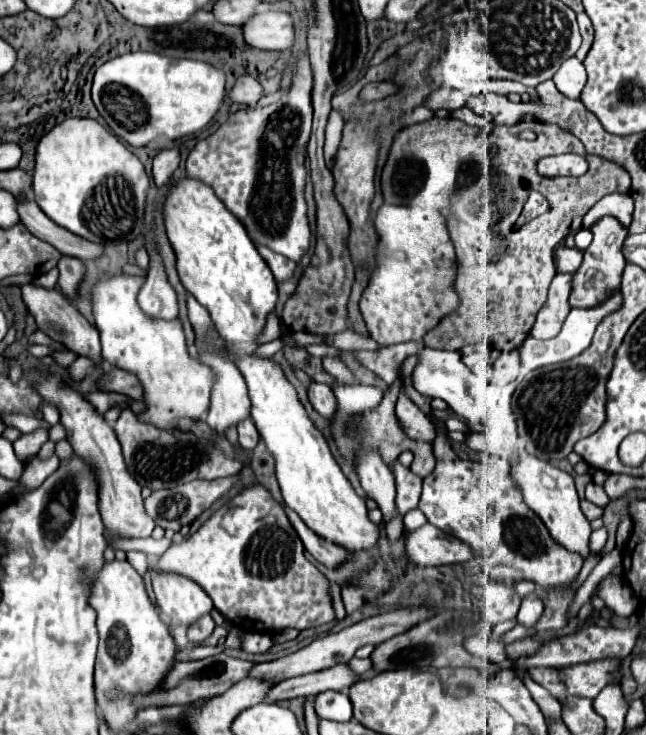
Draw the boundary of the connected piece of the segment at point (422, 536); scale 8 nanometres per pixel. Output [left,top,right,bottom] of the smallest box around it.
[406,524,472,566]

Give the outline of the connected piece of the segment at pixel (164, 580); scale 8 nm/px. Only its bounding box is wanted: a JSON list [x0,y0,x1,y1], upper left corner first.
[152,570,214,626]

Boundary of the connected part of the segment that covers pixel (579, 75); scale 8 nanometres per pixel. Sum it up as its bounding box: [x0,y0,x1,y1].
[552,58,586,98]

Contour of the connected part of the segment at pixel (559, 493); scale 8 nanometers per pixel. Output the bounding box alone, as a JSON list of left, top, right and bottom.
[512,454,592,558]

